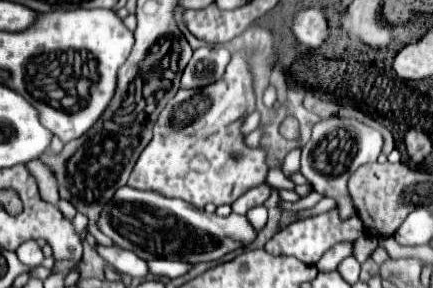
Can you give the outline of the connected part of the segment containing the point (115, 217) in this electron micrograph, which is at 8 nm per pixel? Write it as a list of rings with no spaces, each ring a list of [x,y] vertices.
[[[129,186],[119,188],[113,198],[103,206],[95,226],[109,236],[117,246],[135,252],[143,260],[181,260],[187,264],[221,260],[225,254],[251,244],[257,238],[257,230],[247,216],[229,214],[221,218],[197,210],[185,200],[165,198],[157,192],[143,192]]]

